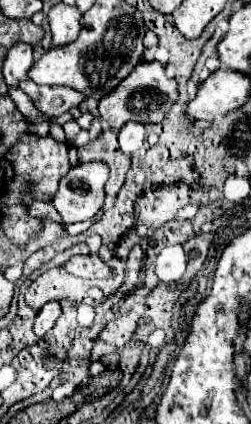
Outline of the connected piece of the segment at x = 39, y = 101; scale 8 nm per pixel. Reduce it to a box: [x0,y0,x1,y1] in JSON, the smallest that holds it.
[21,79,85,115]

